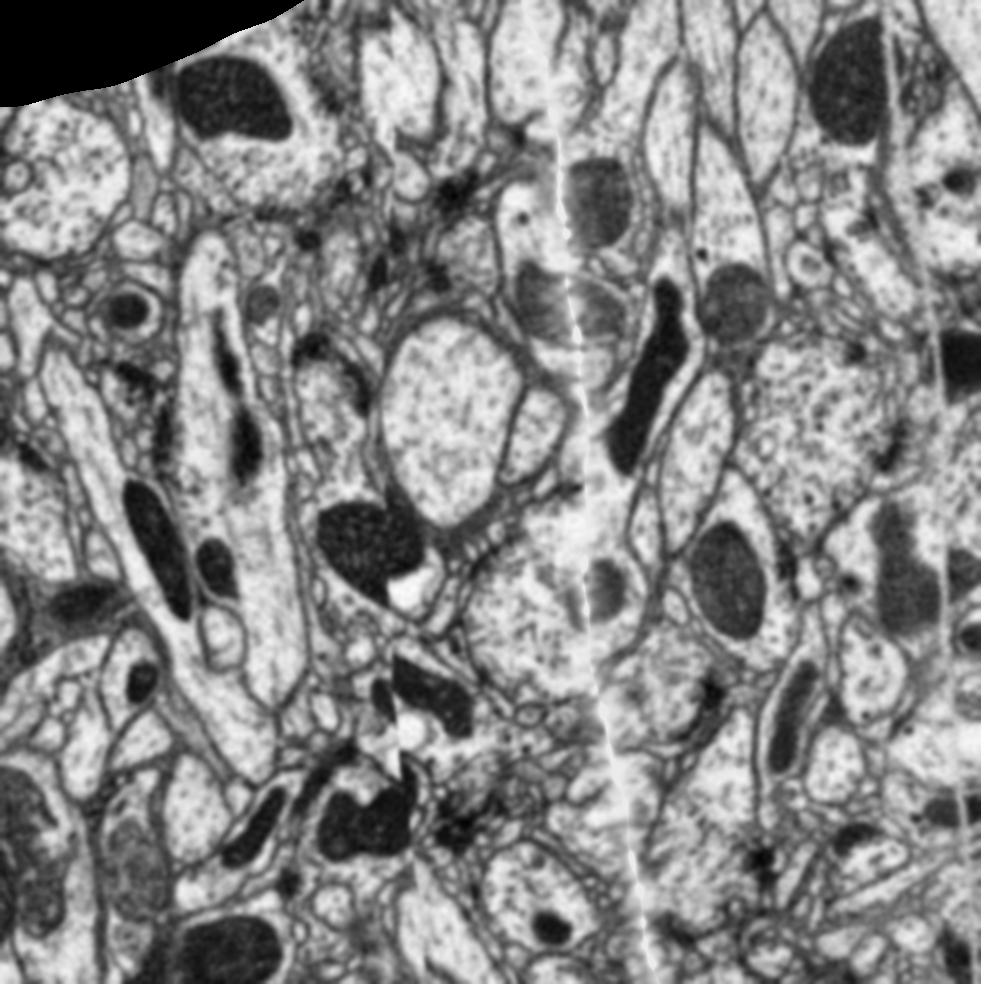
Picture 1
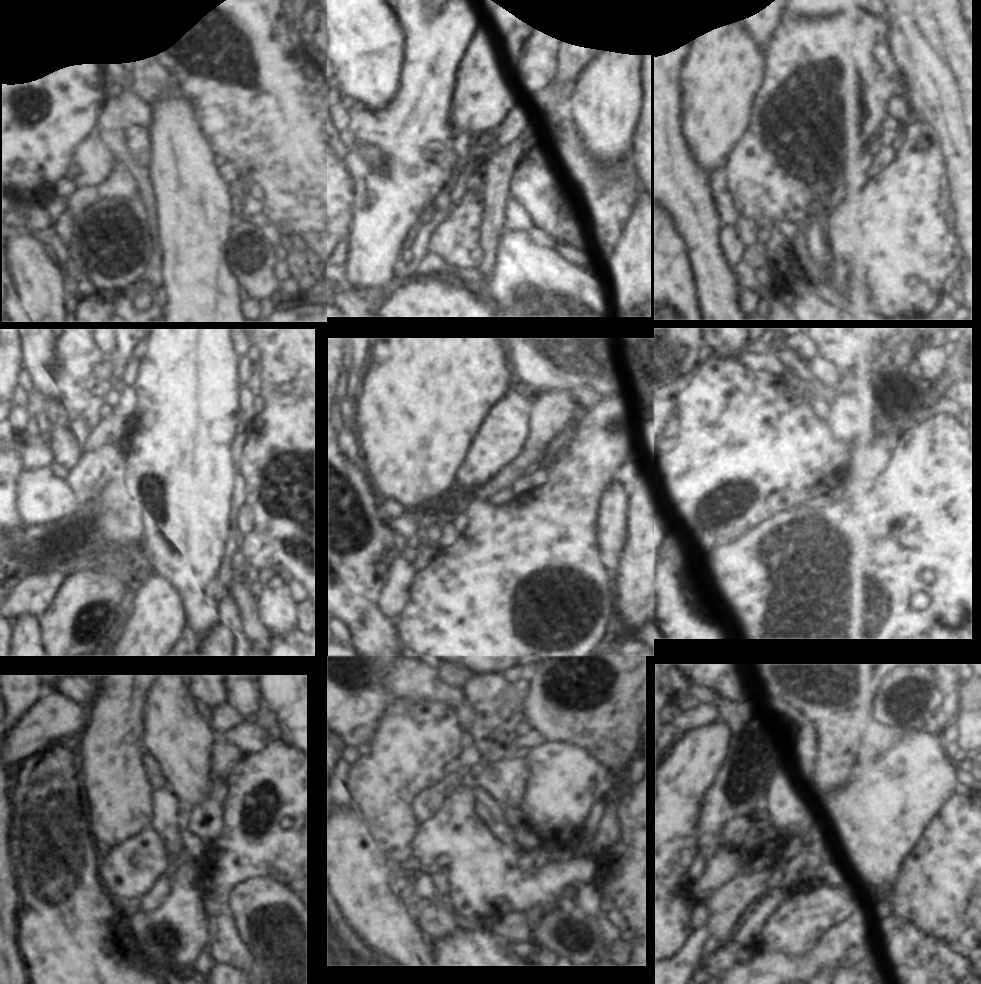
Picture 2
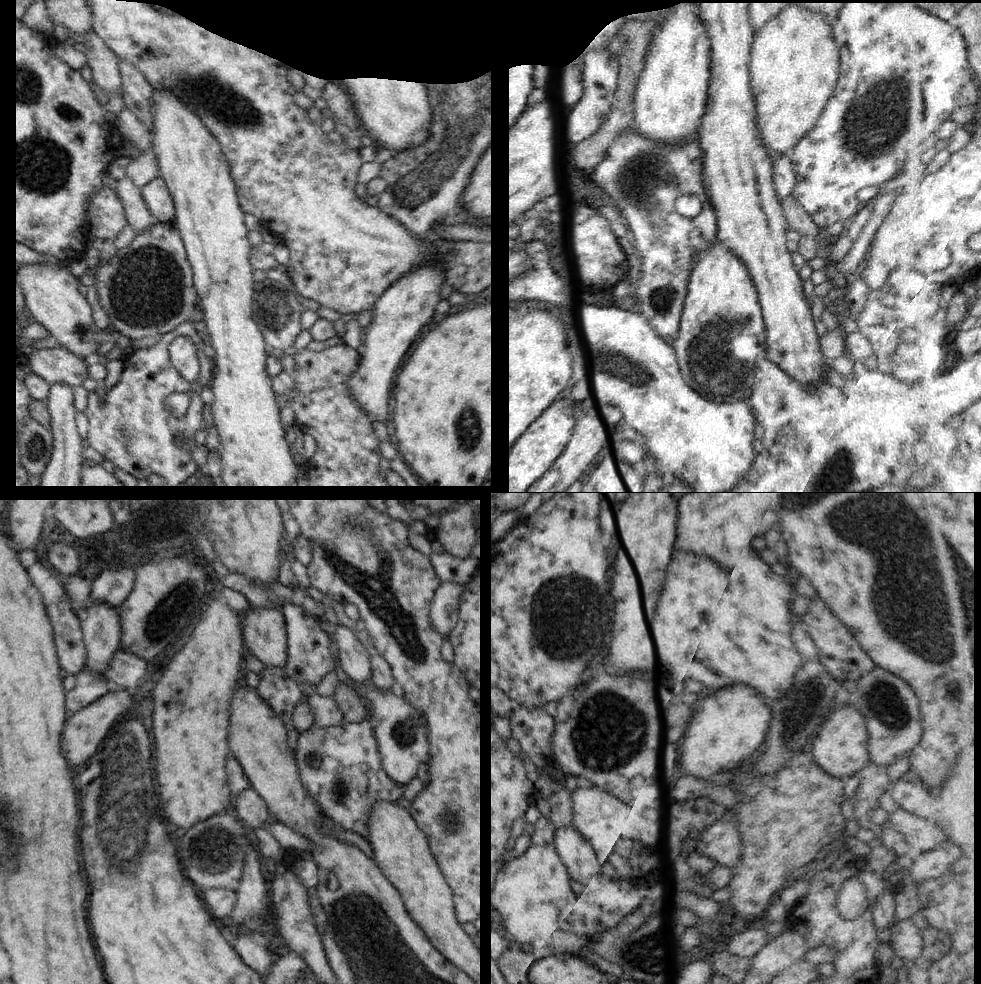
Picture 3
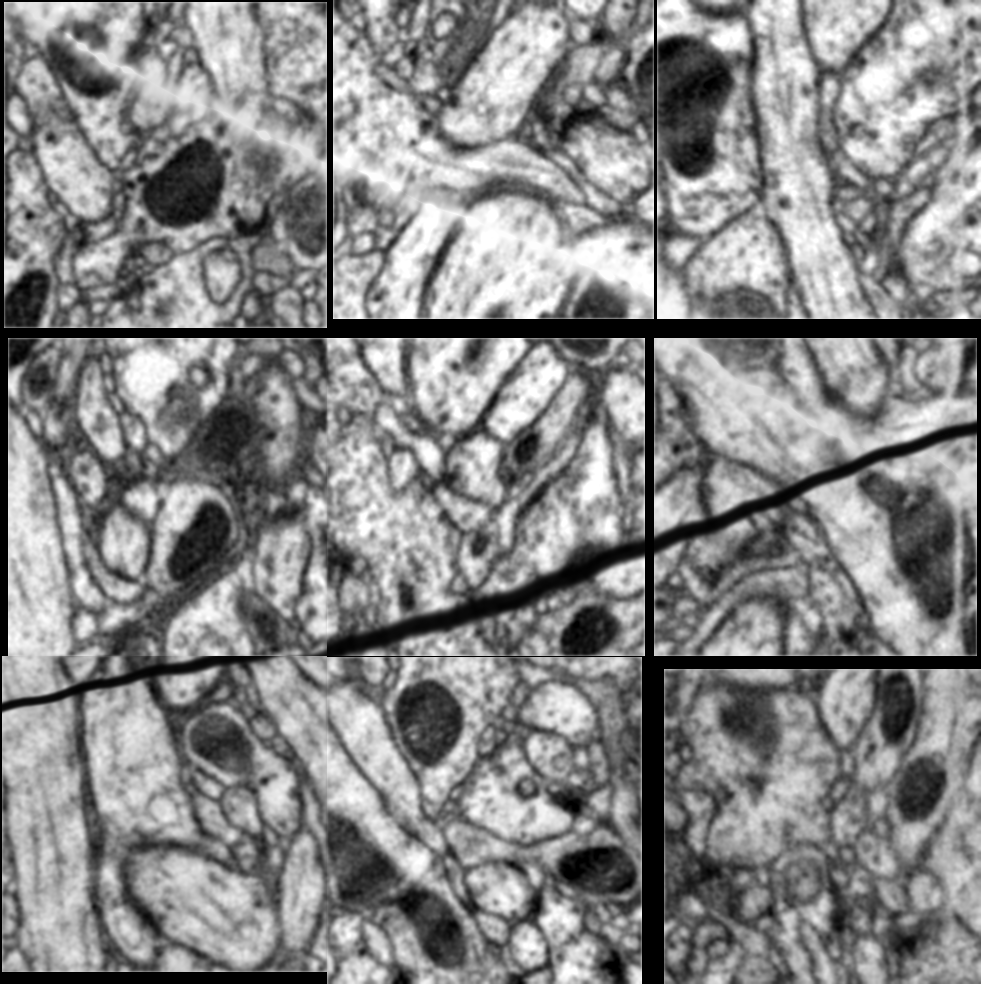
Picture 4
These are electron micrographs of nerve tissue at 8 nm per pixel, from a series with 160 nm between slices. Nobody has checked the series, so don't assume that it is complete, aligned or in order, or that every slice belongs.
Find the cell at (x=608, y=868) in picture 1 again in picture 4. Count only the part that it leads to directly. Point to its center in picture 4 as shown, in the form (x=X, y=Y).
(x=553, y=707)

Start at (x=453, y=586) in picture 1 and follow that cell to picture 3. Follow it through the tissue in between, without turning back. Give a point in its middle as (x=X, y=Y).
(x=444, y=613)

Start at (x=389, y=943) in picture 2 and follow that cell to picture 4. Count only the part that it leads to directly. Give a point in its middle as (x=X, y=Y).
(x=365, y=734)

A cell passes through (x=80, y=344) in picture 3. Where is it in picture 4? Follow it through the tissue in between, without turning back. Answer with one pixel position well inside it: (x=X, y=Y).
(x=71, y=170)

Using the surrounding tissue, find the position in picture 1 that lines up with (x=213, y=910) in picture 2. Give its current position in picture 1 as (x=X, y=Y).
(x=295, y=911)

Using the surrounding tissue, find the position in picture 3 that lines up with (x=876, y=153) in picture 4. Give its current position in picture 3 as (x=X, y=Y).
(x=827, y=194)

